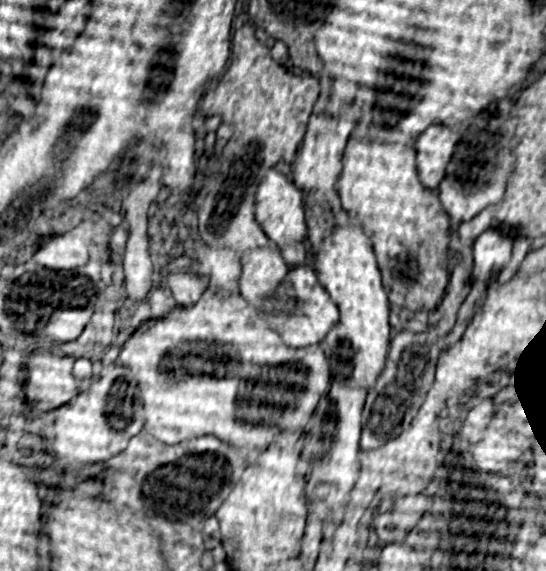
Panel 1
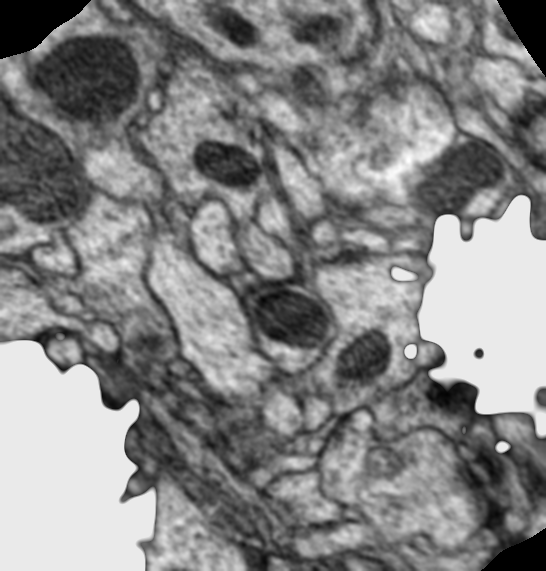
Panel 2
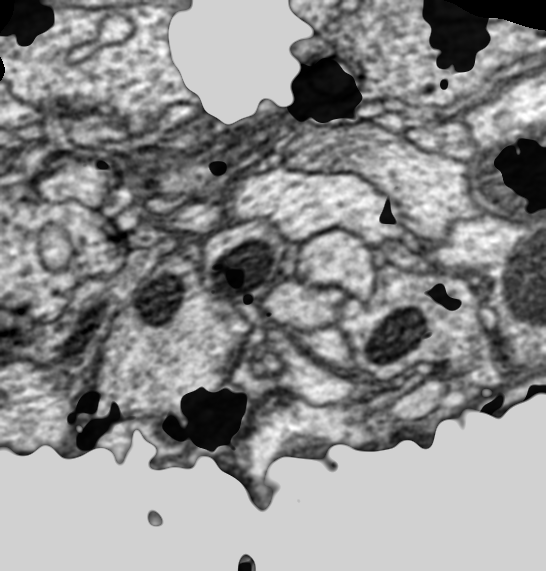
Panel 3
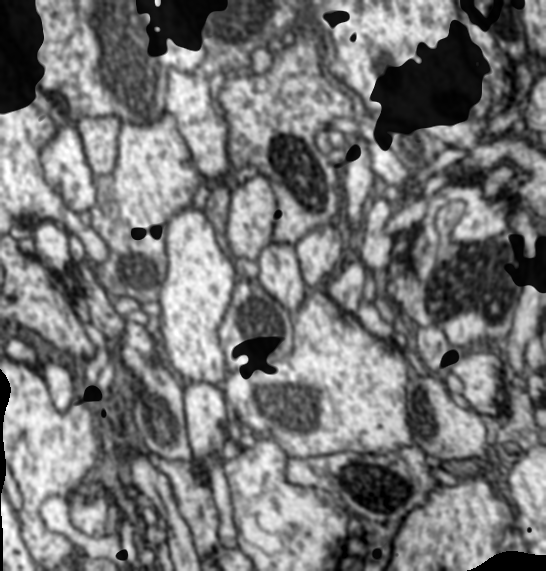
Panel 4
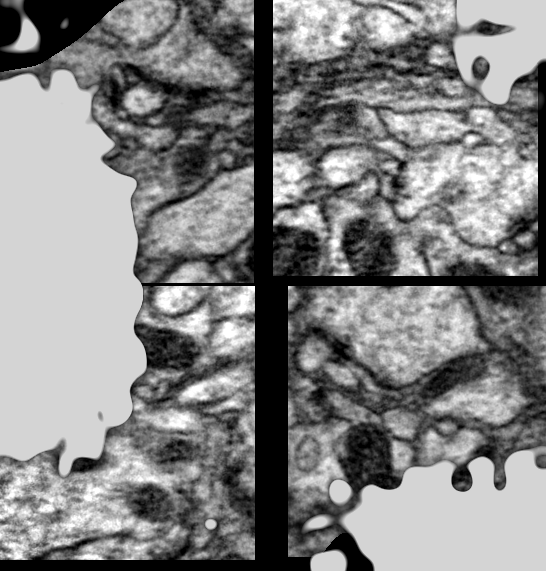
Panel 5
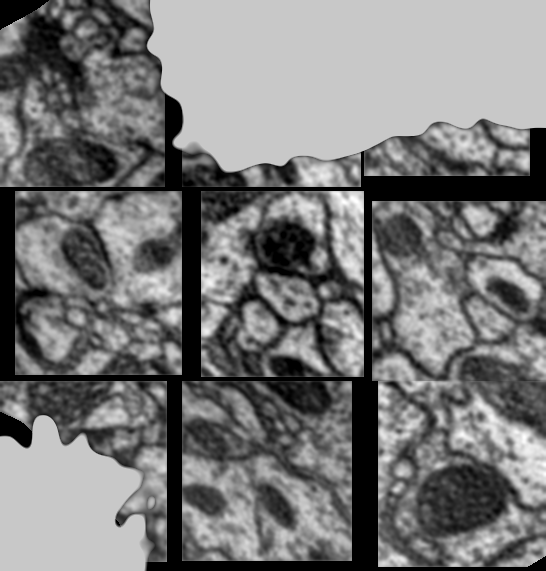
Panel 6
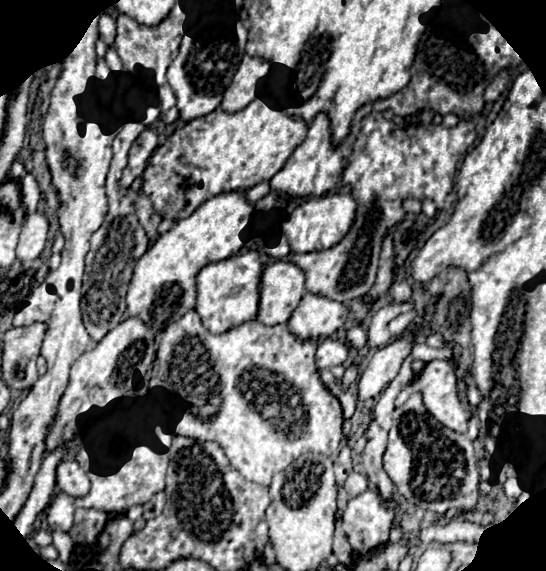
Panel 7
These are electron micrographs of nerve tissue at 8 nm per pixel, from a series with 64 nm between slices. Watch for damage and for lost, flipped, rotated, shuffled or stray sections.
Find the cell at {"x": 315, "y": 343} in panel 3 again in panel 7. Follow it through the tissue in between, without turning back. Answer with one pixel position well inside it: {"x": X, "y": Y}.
{"x": 319, "y": 317}

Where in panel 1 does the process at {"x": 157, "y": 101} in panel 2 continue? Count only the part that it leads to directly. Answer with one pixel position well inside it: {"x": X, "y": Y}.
{"x": 279, "y": 52}

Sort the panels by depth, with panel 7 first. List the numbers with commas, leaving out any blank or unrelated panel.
7, 1, 6, 4, 5, 2, 3

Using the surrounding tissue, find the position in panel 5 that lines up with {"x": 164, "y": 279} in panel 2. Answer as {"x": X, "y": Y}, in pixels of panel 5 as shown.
{"x": 165, "y": 223}

